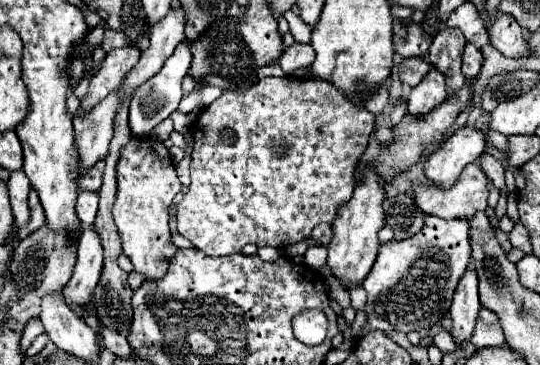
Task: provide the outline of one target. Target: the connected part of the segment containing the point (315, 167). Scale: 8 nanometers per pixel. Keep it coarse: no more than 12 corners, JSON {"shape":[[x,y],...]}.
{"shape":[[263,77],[193,123],[177,229],[205,255],[311,237],[373,113]]}

